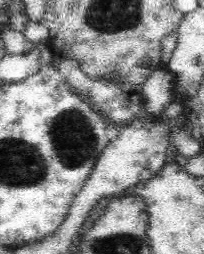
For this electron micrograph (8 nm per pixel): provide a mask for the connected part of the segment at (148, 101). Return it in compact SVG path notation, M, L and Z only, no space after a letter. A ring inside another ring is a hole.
M167 67L153 69L143 82L142 91L139 91L143 97L142 112L145 116L164 116L163 109L174 101L175 83L175 77Z

